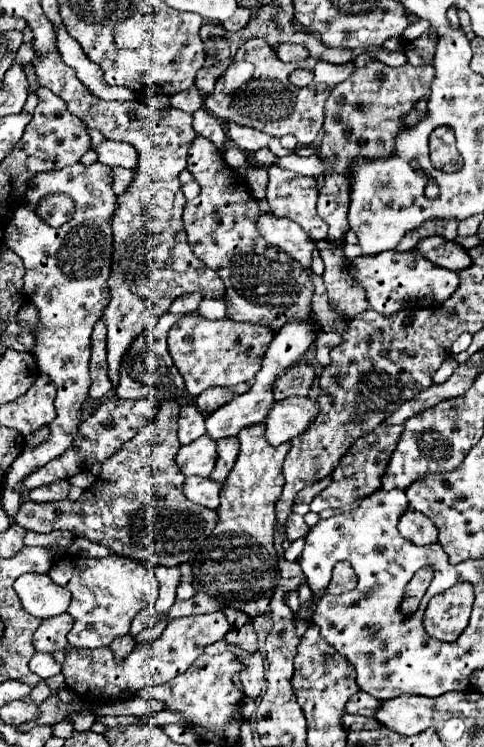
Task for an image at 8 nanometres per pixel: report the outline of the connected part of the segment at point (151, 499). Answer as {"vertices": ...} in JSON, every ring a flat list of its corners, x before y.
{"vertices":[[163,401,159,407,159,413,155,415,155,421,151,425,143,427,115,457,109,457,95,483,77,499,77,501,53,501,53,503,33,503,27,501,21,505,15,521,19,525,25,525,31,531,37,533,49,533,55,529,67,529,75,537,85,537,93,543,105,545,113,551,117,551,123,557,131,559,143,559,149,565,165,565,175,567,179,563,191,561,195,553,201,549,203,541,209,537,211,529,215,527,217,513,203,507,203,515,195,513,195,503,187,501,183,497,183,481,185,477,179,473,175,465,175,455,179,451,179,439,177,439,177,419,179,419,179,405,175,401]]}

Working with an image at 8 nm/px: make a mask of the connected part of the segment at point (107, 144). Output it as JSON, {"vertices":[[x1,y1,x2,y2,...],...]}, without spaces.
{"vertices":[[103,141,97,149,99,161,111,165,111,167,125,167,125,169,137,169,139,165,139,153,133,145,117,143,117,141]]}

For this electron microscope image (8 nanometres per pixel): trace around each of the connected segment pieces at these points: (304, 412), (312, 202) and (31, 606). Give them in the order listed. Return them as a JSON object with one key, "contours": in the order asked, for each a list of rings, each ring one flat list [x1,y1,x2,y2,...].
{"contours":[[[307,397,275,401,265,417,265,439,275,447,291,441,291,437,297,437,303,429,307,429,307,423,311,423,311,417,317,411,315,401,309,401]],[[277,165,267,167,267,173,269,173,267,201,269,201,271,213,275,213,277,217,287,217,287,219,299,223,311,239,325,239,327,237,327,223,317,217,317,209,315,209,317,195,319,195,317,181,313,177,295,175,295,173,291,173,287,169,281,169]],[[47,573,21,575,15,581,15,591,23,607,39,619,61,615,71,603,71,593,61,585,55,585]]]}

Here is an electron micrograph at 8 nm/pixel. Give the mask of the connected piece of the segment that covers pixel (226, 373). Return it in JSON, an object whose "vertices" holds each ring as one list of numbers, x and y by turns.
{"vertices":[[201,315,181,317,177,325,169,331,169,351,175,367,185,379,187,391,191,395,199,395,209,387,233,387,241,381,251,381,259,371,259,361,263,357,263,349,271,343,273,331,263,325,225,319,205,319]]}

